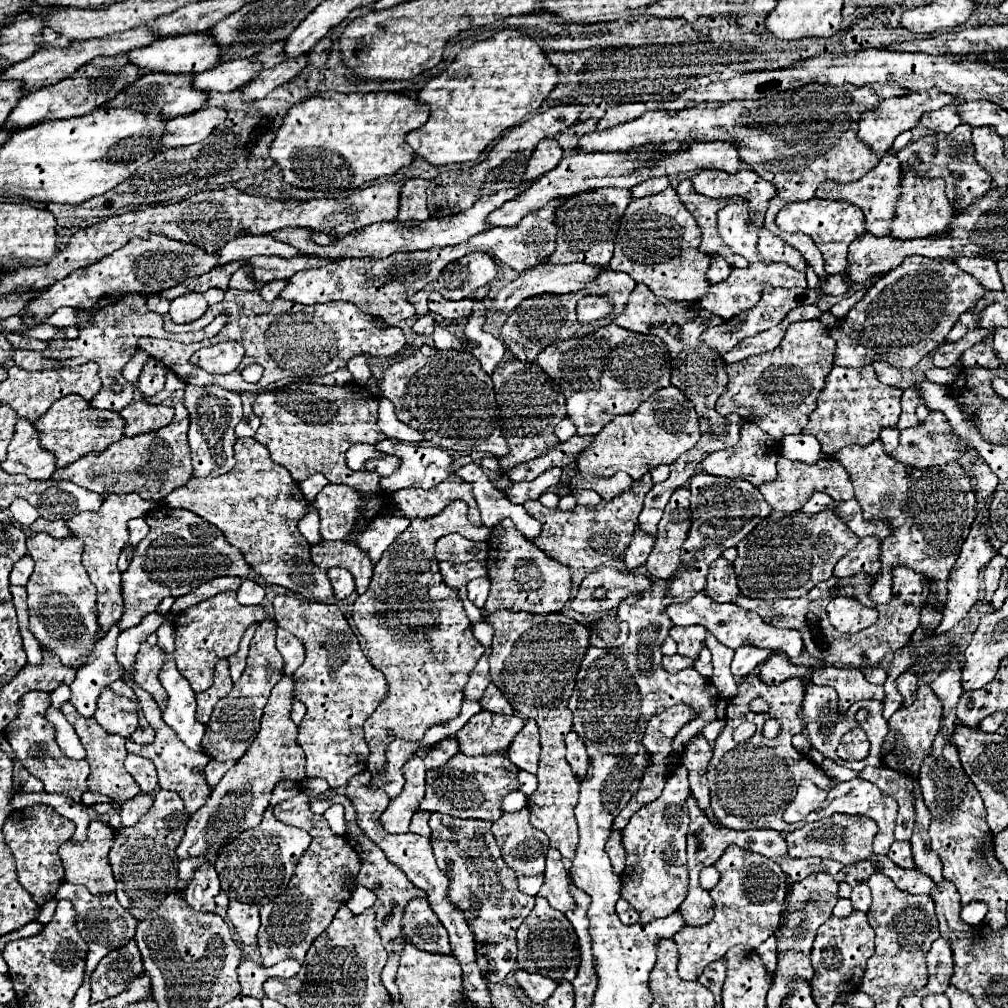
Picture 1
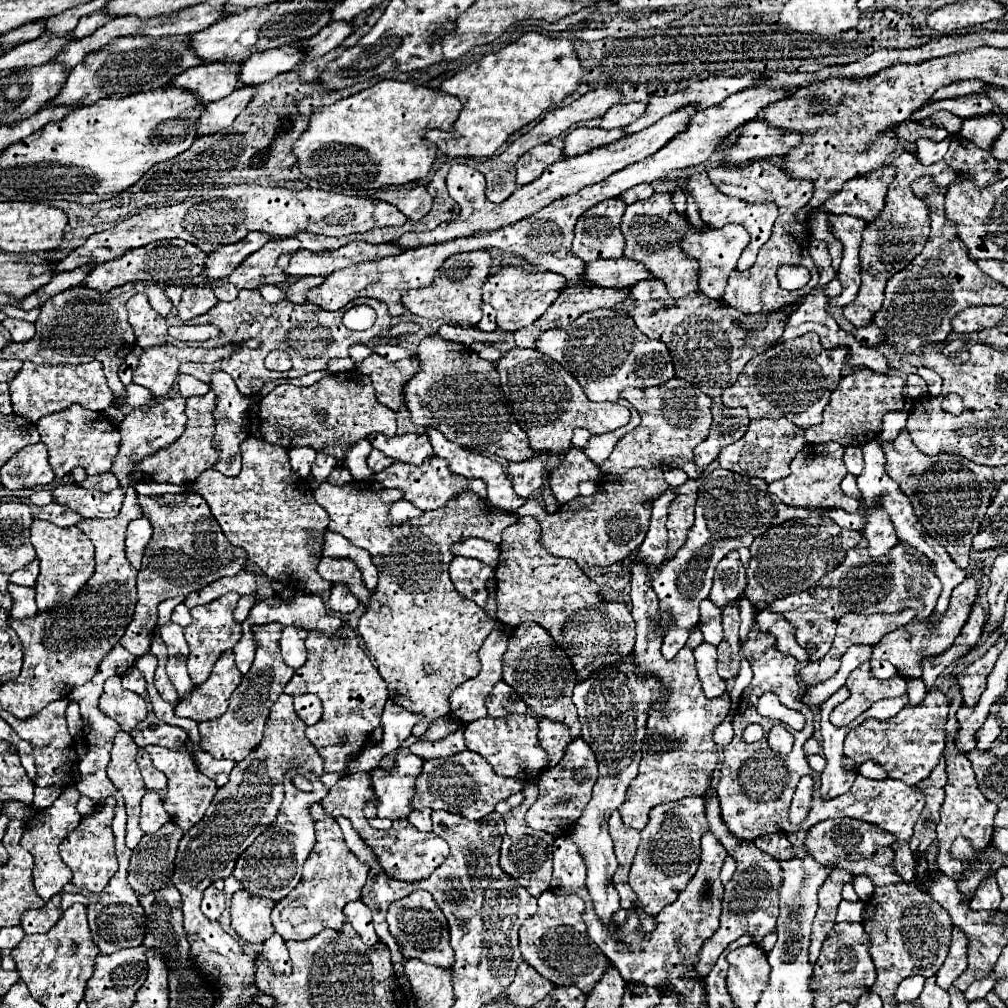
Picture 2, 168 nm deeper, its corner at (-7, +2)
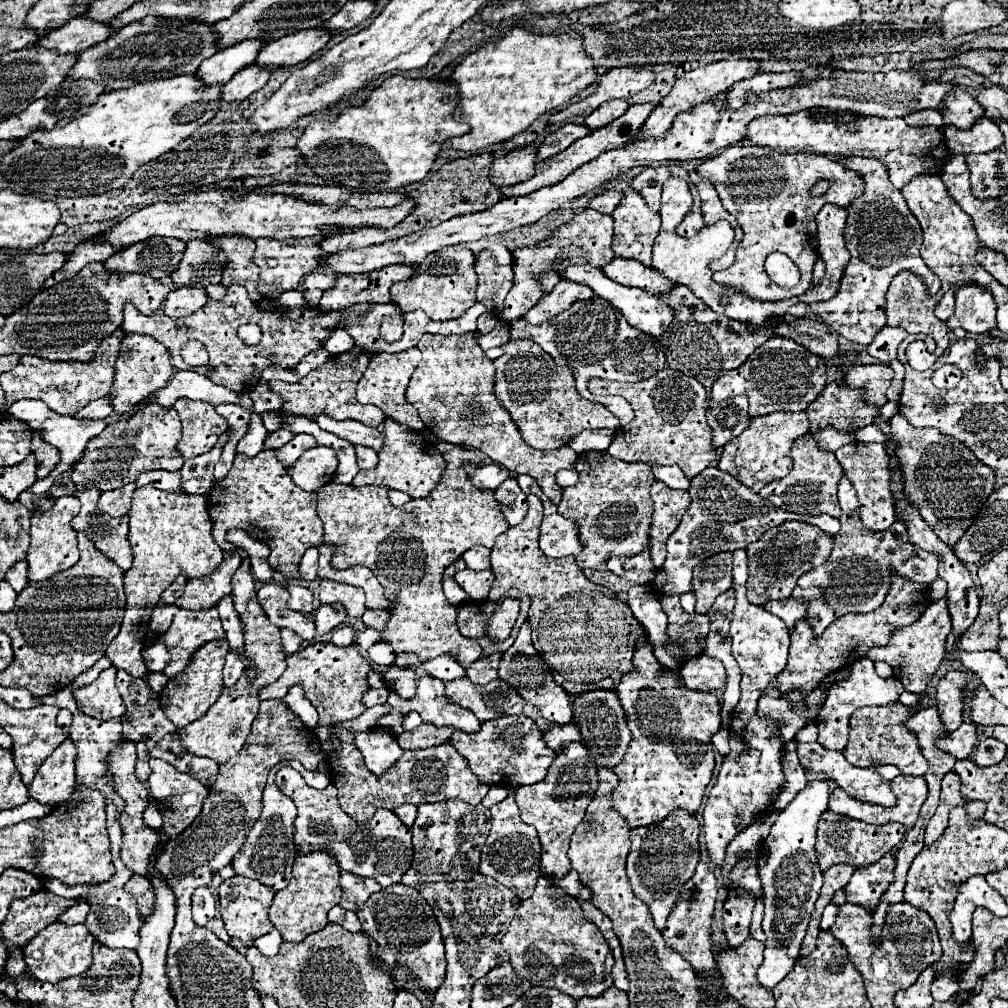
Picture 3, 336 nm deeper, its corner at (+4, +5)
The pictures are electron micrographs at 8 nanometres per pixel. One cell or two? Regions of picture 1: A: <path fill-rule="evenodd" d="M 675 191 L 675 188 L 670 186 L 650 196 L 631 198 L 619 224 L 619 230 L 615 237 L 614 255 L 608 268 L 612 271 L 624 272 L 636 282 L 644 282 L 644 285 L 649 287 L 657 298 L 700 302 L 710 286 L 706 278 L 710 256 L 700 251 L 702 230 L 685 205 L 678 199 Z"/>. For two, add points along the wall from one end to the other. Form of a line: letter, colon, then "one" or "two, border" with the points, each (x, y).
A: one

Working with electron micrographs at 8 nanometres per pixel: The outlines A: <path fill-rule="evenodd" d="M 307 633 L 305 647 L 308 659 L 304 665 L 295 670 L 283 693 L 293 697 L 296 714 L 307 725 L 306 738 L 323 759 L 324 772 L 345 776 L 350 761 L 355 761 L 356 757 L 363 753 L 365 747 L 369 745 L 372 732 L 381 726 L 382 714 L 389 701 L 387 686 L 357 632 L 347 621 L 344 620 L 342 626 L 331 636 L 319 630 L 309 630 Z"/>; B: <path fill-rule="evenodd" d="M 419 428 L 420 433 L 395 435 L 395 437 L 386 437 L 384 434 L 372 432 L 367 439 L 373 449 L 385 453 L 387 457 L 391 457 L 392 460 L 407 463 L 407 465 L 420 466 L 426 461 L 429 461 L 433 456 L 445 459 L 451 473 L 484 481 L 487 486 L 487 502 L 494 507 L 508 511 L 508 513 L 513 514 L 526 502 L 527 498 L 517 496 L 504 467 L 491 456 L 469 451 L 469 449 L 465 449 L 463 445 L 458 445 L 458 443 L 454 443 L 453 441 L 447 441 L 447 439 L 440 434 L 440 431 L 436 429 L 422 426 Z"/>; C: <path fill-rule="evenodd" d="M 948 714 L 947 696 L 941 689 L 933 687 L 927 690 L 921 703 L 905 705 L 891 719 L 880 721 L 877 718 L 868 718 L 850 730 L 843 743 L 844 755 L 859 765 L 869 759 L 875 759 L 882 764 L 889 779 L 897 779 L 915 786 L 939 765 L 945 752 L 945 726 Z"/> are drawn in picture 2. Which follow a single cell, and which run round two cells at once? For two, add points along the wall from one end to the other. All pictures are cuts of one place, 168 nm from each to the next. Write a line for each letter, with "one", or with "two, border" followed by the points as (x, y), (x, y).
A: two, border (293, 698), (300, 694), (313, 693), (319, 699), (321, 715), (314, 724), (307, 726)
B: two, border (420, 432), (426, 435), (434, 455)
C: one

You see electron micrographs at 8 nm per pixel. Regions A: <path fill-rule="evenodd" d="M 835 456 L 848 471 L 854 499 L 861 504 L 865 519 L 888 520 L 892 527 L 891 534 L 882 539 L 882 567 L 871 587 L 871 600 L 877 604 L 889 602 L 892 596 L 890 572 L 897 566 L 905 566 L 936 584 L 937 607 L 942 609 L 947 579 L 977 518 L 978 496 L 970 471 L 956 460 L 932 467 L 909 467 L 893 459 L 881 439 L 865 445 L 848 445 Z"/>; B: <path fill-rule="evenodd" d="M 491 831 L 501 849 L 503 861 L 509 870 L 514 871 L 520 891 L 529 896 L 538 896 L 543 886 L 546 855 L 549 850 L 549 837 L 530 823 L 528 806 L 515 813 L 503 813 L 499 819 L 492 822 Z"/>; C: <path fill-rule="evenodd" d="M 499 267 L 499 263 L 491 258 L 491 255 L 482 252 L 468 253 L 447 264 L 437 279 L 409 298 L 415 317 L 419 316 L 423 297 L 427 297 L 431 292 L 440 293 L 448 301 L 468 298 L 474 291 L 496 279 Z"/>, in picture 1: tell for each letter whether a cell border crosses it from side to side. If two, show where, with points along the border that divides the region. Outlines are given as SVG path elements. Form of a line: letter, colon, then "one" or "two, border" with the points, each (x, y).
A: one
B: one
C: one

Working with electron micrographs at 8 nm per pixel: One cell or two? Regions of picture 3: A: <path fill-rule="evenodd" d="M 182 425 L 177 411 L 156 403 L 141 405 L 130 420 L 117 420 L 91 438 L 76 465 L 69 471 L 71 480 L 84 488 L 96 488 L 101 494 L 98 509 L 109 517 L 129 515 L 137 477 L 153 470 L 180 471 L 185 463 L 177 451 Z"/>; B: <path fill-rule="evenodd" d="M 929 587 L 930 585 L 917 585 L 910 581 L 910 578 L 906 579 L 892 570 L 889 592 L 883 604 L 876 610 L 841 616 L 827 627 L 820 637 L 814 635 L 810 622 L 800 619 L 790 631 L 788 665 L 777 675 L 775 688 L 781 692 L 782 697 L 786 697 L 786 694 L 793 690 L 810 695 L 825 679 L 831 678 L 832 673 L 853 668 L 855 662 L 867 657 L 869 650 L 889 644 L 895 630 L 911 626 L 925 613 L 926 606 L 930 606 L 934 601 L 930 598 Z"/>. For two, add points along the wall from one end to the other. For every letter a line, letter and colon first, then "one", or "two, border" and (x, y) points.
A: two, border (133, 483), (126, 483), (101, 493)
B: one

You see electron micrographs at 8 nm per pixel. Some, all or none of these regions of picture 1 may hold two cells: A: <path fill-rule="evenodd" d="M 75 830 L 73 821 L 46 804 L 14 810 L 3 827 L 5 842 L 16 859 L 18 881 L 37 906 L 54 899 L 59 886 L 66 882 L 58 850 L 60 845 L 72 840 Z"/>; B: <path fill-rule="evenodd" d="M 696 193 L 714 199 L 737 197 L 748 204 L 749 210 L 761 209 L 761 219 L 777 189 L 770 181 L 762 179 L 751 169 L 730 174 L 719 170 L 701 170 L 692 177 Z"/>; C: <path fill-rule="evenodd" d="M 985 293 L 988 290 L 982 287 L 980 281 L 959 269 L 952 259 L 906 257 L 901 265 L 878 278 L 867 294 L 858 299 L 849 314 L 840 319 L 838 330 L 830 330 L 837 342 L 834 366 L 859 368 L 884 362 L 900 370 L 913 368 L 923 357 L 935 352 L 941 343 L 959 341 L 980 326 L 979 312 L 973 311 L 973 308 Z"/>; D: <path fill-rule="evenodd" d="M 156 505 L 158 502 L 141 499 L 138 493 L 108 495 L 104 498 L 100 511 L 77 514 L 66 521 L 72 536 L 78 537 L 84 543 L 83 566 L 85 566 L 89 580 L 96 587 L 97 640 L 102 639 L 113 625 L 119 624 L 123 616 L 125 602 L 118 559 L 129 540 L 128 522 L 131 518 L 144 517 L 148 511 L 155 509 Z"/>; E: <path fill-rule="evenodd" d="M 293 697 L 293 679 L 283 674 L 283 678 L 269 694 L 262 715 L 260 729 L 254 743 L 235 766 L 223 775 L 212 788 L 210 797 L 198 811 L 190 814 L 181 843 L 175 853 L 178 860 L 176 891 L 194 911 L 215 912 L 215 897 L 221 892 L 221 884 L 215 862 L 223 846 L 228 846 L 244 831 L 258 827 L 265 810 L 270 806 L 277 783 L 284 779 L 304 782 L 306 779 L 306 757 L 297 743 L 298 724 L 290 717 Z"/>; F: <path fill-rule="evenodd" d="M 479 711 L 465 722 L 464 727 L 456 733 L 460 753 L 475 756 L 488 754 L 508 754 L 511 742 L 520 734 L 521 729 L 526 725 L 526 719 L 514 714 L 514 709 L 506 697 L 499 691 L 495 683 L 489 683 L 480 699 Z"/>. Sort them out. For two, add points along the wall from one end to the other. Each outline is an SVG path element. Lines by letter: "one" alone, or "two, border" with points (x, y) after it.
A: one
B: one
C: two, border (972, 310), (966, 310), (954, 322), (946, 335), (946, 341)
D: one
E: two, border (213, 866), (203, 863), (188, 881), (183, 894)
F: two, border (482, 710), (498, 713), (513, 714)

